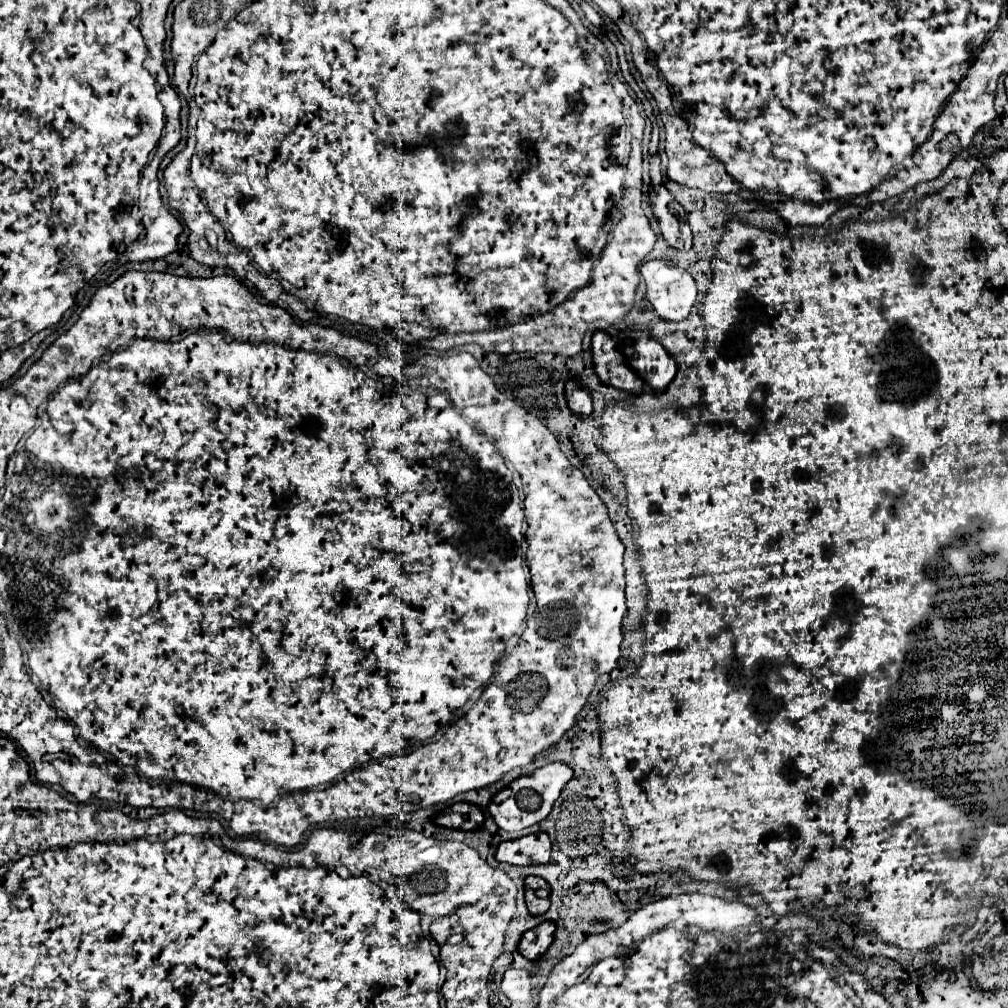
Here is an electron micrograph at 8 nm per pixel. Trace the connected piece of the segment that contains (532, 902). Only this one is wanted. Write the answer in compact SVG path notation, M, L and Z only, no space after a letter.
M537 877L525 879L525 903L531 915L543 915L549 909L549 885Z

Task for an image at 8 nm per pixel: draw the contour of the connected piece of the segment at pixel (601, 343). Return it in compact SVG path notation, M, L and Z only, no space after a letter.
M597 331L593 335L591 353L593 353L595 373L603 385L623 389L629 393L643 391L643 381L633 373L631 367L625 367L625 361L621 359L621 353L613 337L609 337L603 331Z

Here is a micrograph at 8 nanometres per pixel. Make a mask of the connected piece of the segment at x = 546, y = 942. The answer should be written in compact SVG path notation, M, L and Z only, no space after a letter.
M543 921L541 925L525 931L519 941L519 953L527 959L541 959L553 943L553 933L553 921Z

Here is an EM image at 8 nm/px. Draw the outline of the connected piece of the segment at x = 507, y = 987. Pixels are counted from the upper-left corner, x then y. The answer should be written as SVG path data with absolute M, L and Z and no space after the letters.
M509 969L503 975L501 991L511 1001L531 1003L531 983L529 983L529 971L527 969Z

